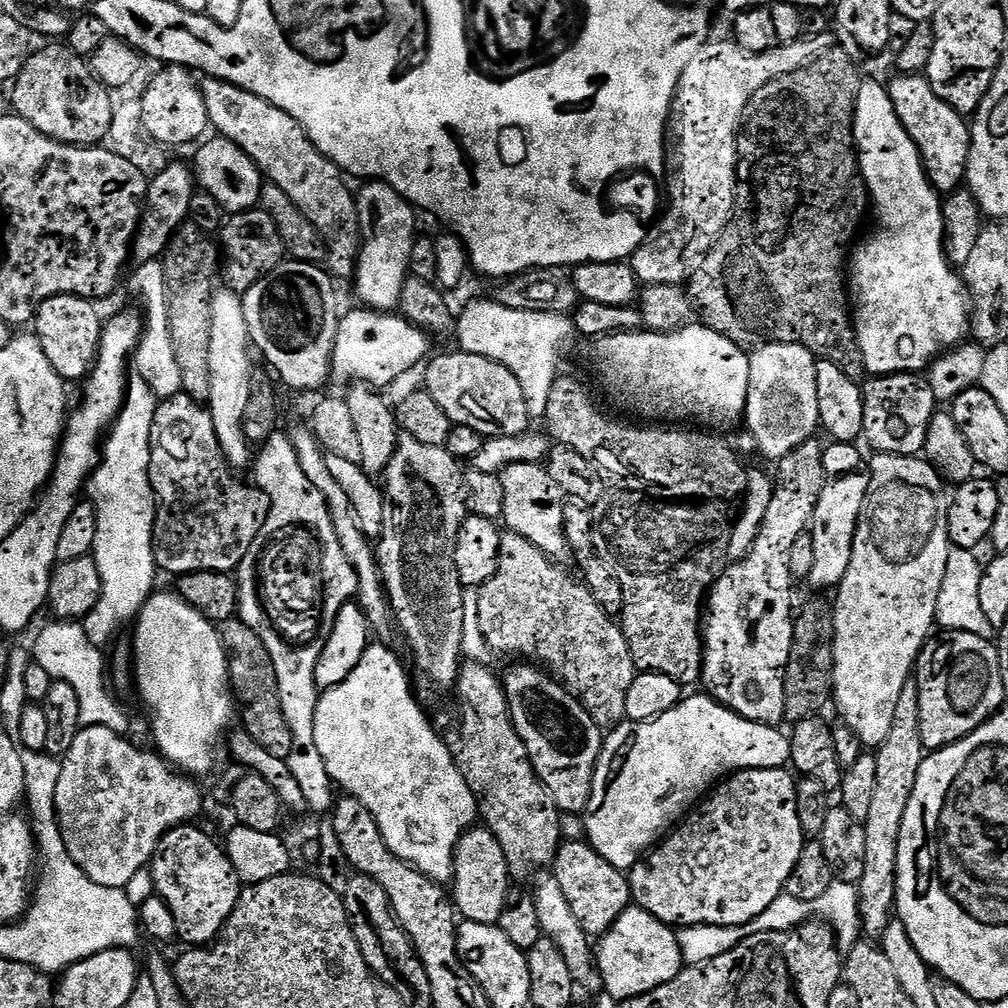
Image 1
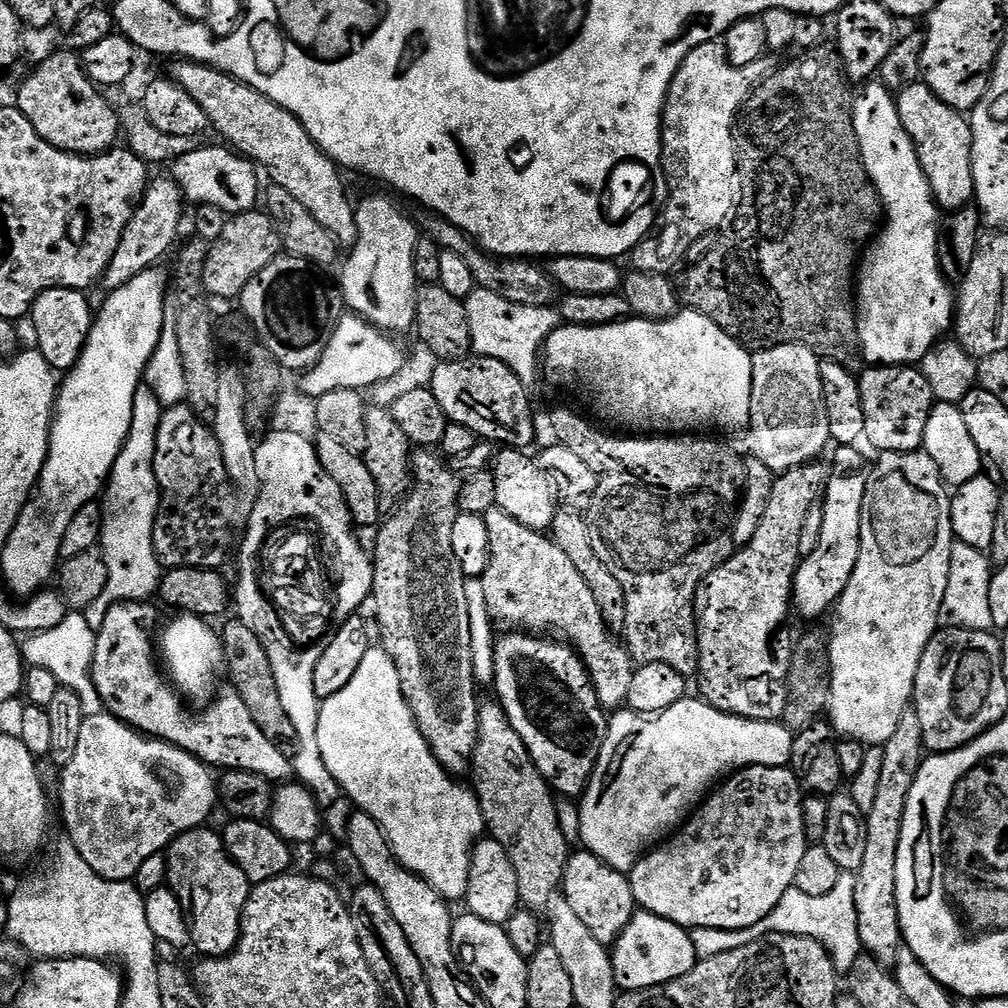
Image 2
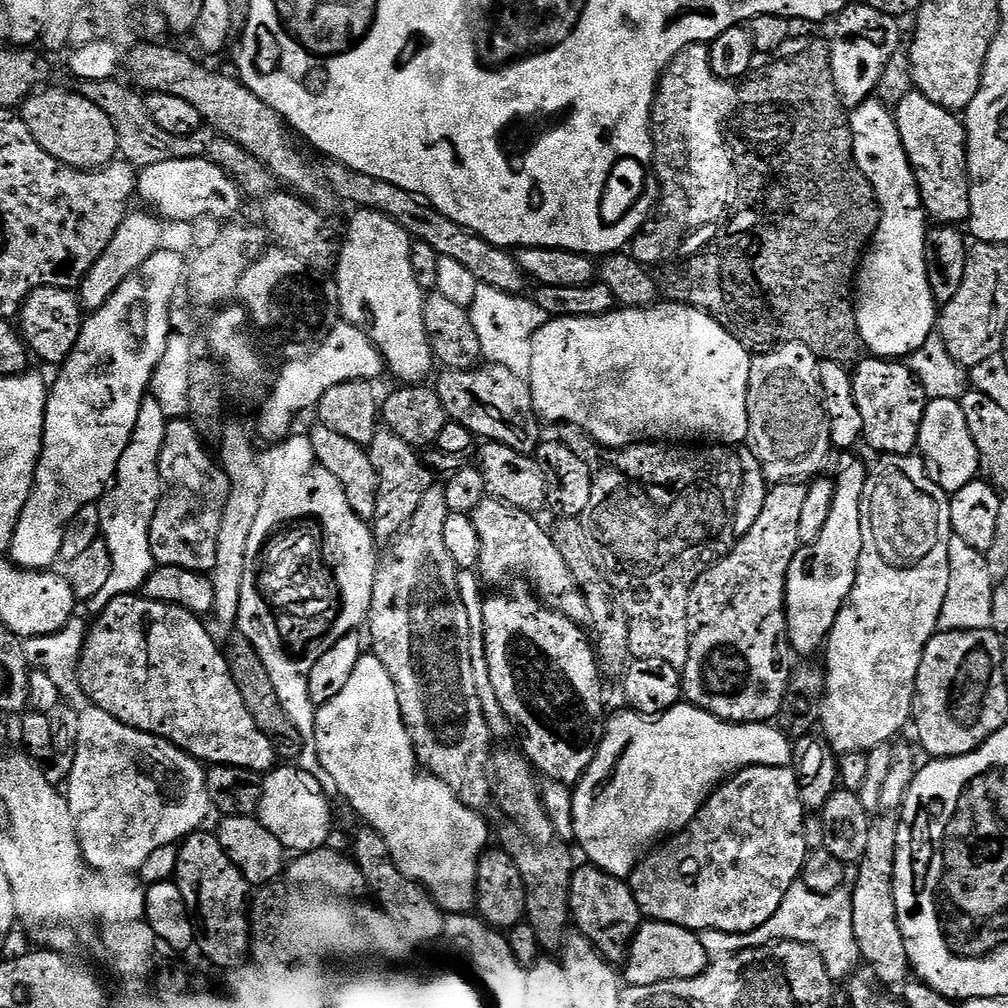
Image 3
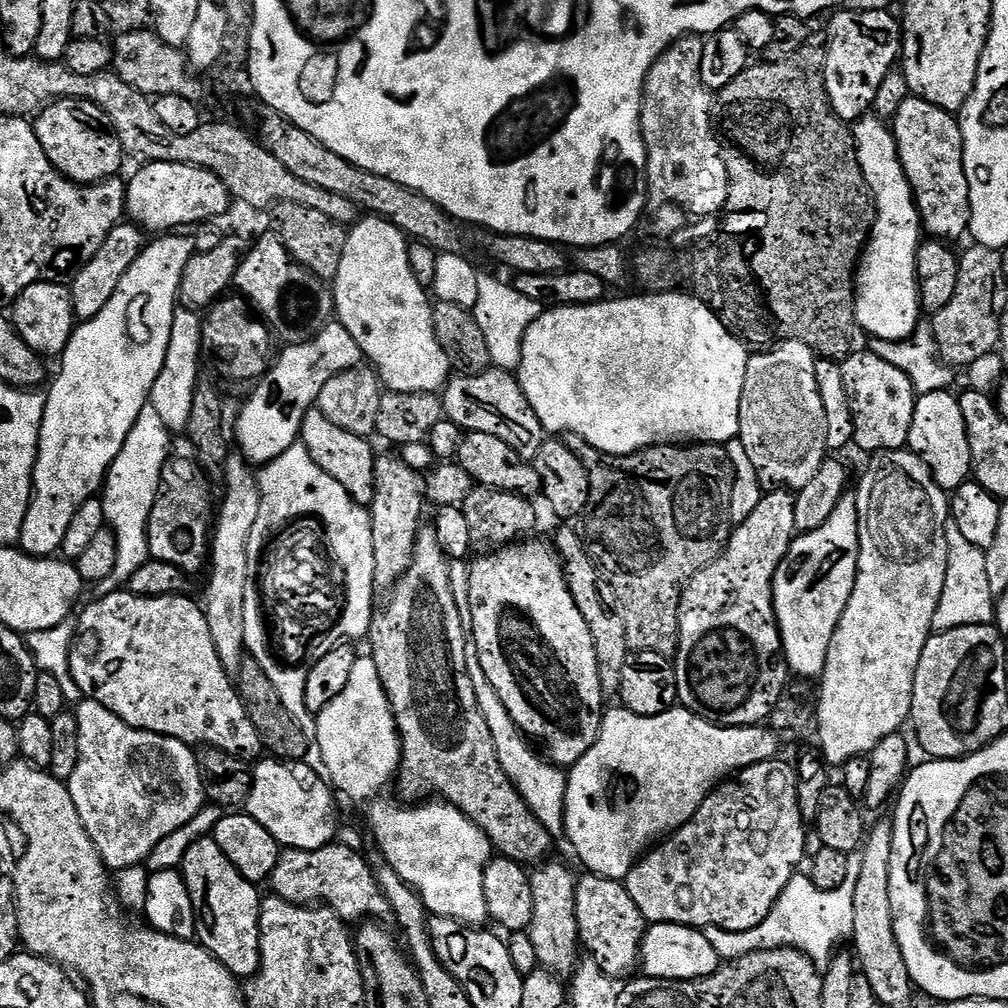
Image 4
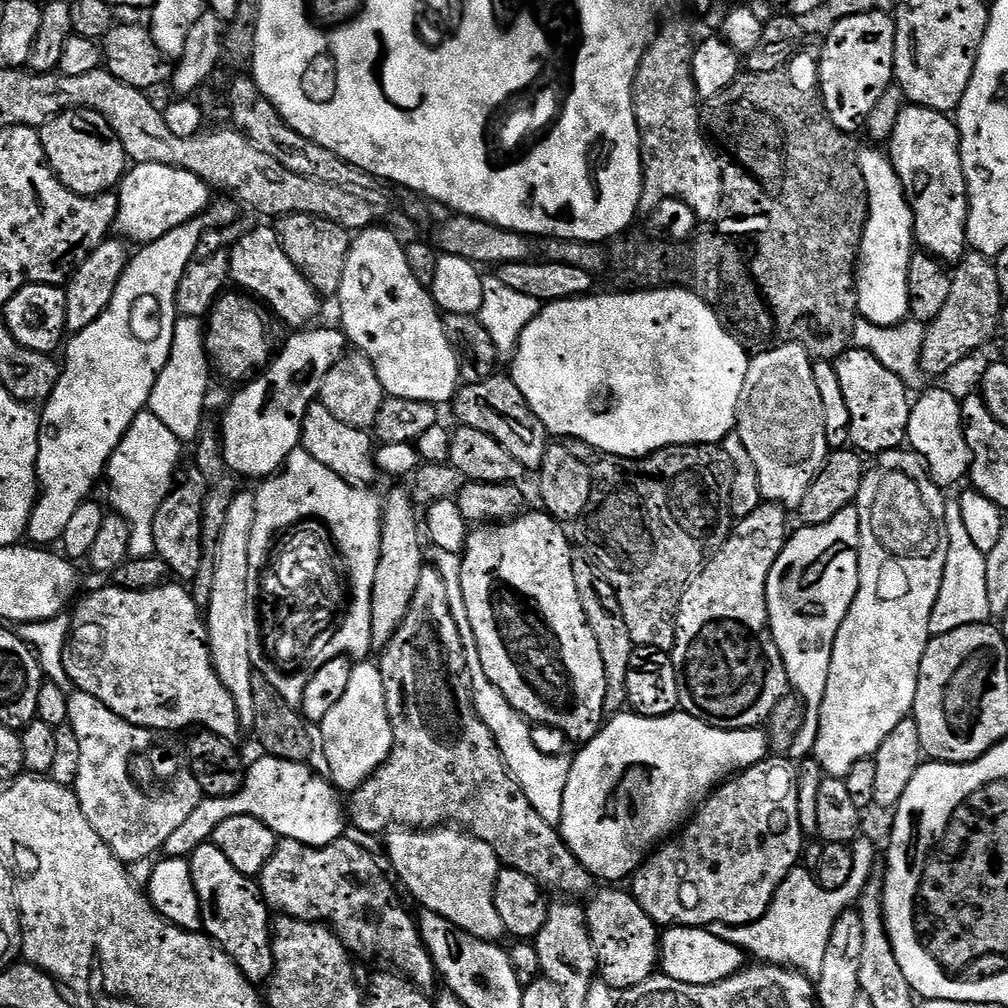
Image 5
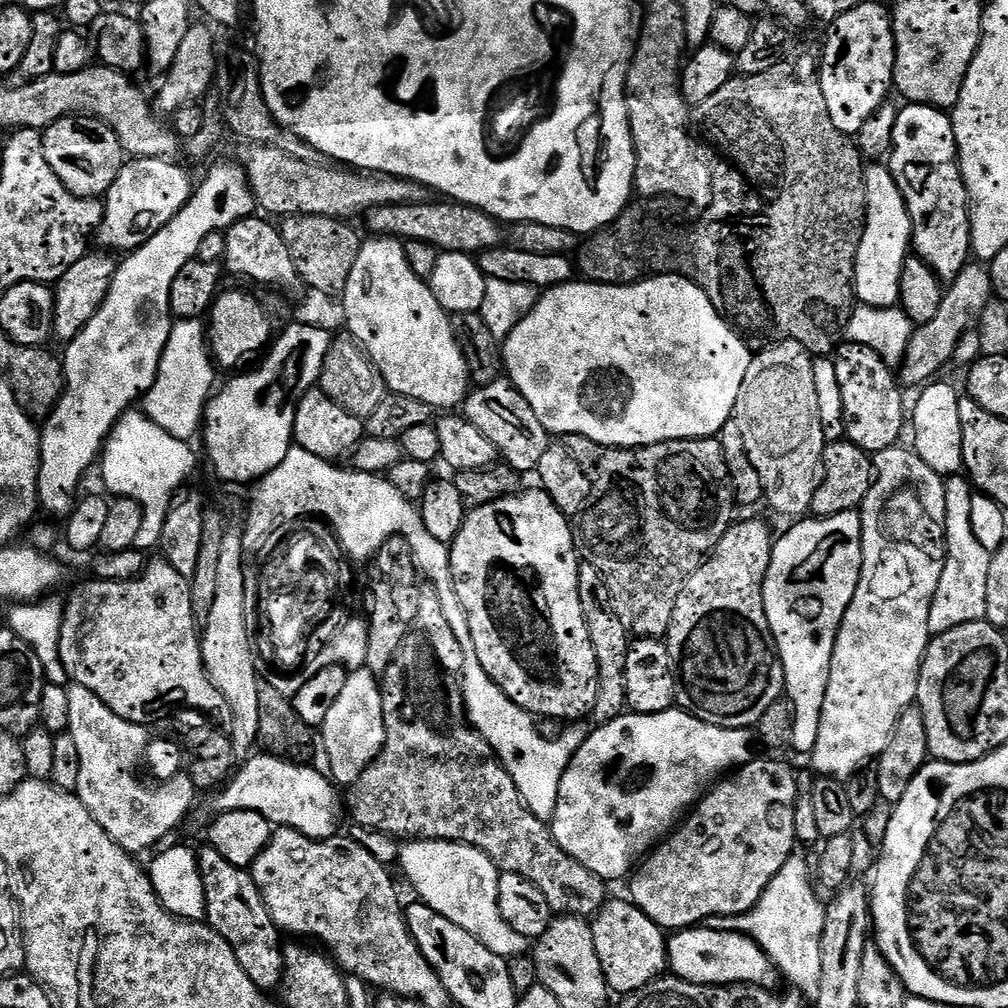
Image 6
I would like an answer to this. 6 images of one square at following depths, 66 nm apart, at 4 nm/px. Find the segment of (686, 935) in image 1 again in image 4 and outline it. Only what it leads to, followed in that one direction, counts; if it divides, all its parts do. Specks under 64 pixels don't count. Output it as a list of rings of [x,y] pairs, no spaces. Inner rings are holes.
[[[853,866],[846,882],[838,890],[818,890],[814,886],[811,875],[797,874],[790,878],[786,890],[772,907],[772,913],[764,919],[759,928],[751,928],[745,932],[731,932],[725,928],[703,929],[704,936],[714,946],[721,961],[737,960],[751,952],[760,949],[797,948],[803,956],[808,956],[814,962],[816,969],[822,974],[828,971],[833,956],[840,944],[849,939],[854,926],[854,886],[858,886],[858,867]]]

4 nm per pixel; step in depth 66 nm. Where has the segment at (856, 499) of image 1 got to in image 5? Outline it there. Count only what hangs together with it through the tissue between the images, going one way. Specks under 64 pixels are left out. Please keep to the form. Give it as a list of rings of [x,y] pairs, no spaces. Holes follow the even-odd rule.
[[[856,507],[844,508],[830,522],[800,526],[793,531],[784,544],[778,562],[768,575],[766,602],[768,603],[768,625],[772,627],[772,637],[782,654],[791,691],[799,696],[807,709],[804,713],[804,725],[794,742],[790,753],[793,761],[799,762],[811,757],[816,750],[818,726],[820,725],[820,707],[826,694],[826,678],[830,678],[830,658],[834,650],[834,638],[858,594],[860,581],[860,519]]]

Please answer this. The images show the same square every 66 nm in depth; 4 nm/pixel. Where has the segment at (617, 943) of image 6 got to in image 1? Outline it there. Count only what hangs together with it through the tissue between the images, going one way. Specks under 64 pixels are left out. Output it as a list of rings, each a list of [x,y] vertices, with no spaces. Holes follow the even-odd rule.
[[[584,840],[561,843],[550,865],[550,872],[558,886],[562,886],[562,894],[566,894],[566,902],[570,902],[574,918],[578,918],[582,930],[586,930],[590,938],[599,938],[608,932],[616,919],[633,903],[627,875],[621,869],[610,866],[610,862],[606,862],[606,858],[598,855]]]

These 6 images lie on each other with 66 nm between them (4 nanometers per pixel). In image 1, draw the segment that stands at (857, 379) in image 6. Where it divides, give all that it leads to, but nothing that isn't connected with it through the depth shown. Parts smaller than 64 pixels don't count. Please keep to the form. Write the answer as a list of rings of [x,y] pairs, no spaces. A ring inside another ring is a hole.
[[[915,372],[872,376],[863,385],[862,391],[864,393],[863,439],[868,440],[870,447],[876,448],[872,450],[886,456],[920,456],[925,451],[928,427],[938,411],[934,390],[927,379]]]

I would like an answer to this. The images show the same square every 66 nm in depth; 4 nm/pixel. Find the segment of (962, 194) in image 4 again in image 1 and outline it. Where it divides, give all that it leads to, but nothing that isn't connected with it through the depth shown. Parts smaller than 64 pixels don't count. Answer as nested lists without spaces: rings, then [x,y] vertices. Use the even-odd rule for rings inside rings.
[[[900,74],[897,77],[893,84],[887,85],[888,93],[906,134],[920,152],[920,161],[924,163],[929,182],[937,193],[955,192],[968,175],[968,155],[972,145],[969,121],[938,98],[932,89],[932,81],[923,75]]]

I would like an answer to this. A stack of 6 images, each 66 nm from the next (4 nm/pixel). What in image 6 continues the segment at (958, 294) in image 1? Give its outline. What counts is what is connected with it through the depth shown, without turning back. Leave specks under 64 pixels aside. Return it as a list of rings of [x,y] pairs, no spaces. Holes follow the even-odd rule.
[[[872,162],[864,169],[868,213],[864,223],[862,242],[856,259],[856,287],[854,296],[861,305],[870,308],[894,308],[900,303],[900,279],[904,259],[910,255],[912,223],[906,202],[892,177],[891,167]]]

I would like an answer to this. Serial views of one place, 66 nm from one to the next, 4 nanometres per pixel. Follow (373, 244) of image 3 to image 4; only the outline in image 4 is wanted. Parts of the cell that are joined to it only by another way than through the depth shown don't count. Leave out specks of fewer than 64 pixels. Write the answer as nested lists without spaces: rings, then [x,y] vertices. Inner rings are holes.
[[[375,214],[363,218],[351,225],[346,250],[342,250],[342,263],[338,266],[334,281],[335,319],[343,328],[350,330],[354,342],[358,342],[363,359],[375,368],[381,385],[387,391],[439,393],[450,379],[450,365],[434,330],[433,301],[418,278],[414,278],[414,270],[410,270],[409,241],[388,220]]]

